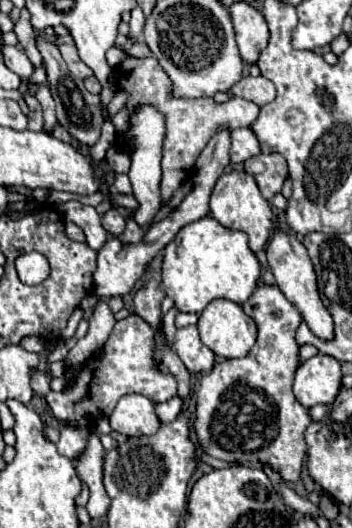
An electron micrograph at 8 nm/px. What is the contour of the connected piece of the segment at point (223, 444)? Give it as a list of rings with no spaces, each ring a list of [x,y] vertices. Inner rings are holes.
[[[265,283],[243,303],[243,311],[259,325],[259,339],[247,357],[225,359],[201,377],[195,433],[201,449],[211,457],[269,463],[285,481],[297,481],[307,453],[303,433],[311,423],[309,409],[291,391],[293,375],[301,361],[301,345],[295,339],[301,313],[277,285]]]

